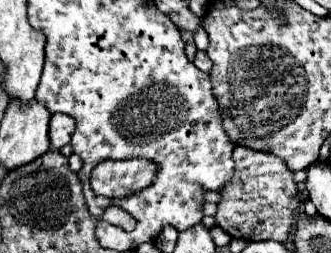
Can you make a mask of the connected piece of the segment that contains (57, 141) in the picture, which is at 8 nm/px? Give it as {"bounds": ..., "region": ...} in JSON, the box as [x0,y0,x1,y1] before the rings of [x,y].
{"bounds":[50,113,74,151],"region":[[[54,113],[50,117],[50,149],[52,151],[58,151],[62,145],[68,145],[70,143],[70,137],[74,133],[74,119],[70,115],[64,115],[64,113]]]}

